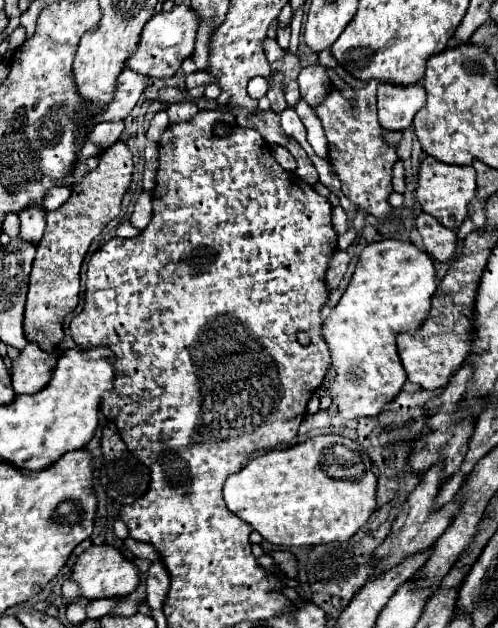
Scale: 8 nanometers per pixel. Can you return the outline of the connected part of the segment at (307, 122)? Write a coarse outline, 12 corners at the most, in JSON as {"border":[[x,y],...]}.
{"border":[[304,100],[294,106],[306,126],[308,142],[316,156],[326,158],[320,118]]}

